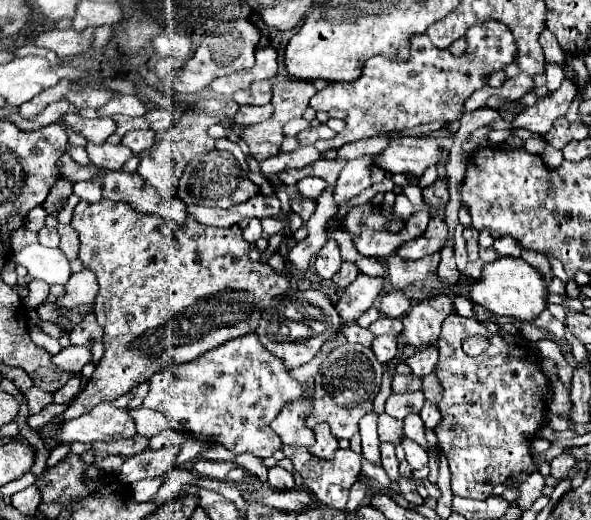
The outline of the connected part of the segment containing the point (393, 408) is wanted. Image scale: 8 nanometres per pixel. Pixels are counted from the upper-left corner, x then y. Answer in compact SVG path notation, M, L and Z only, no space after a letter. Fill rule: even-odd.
M393 394L387 398L385 402L385 412L393 418L399 418L403 420L407 414L413 414L413 412L421 412L421 408L399 408L399 398L395 398Z

